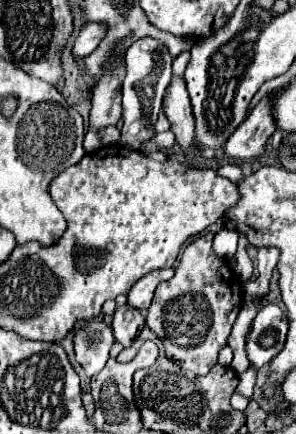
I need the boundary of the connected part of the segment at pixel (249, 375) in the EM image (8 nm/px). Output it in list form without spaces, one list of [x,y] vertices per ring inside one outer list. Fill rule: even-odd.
[[[248,367],[242,375],[239,375],[238,379],[239,382],[236,391],[250,399],[252,393],[254,393],[254,385],[256,385],[256,369],[254,367]]]

